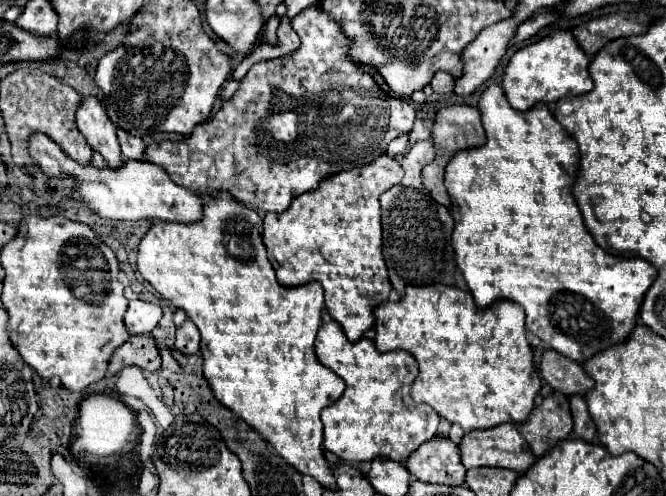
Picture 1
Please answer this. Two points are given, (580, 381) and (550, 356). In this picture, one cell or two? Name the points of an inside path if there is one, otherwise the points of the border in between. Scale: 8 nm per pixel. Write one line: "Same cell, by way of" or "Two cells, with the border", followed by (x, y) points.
Same cell, by way of (567, 365)

